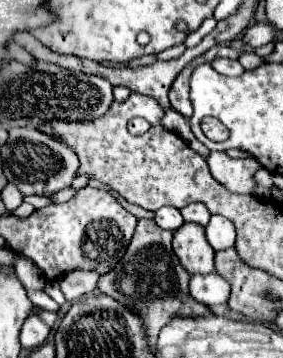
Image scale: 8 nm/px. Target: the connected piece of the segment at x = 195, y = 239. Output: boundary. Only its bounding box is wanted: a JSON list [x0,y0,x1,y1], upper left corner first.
[172,223,214,275]

